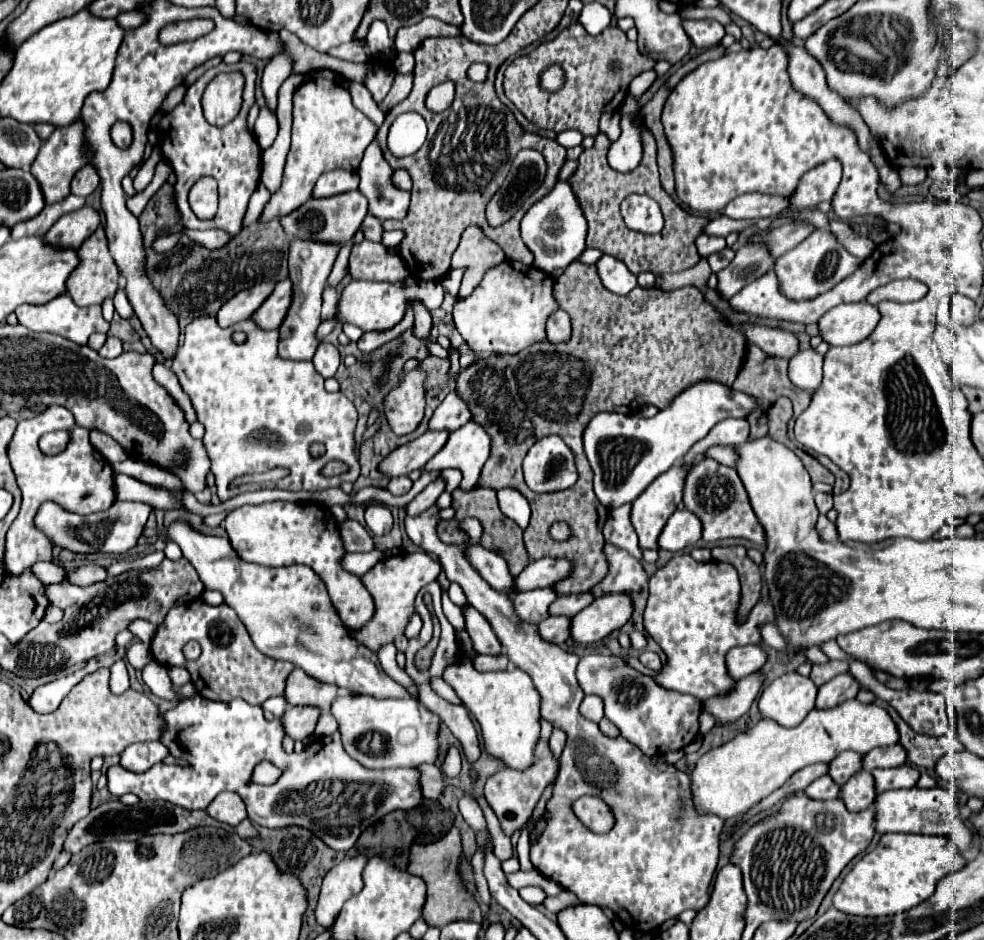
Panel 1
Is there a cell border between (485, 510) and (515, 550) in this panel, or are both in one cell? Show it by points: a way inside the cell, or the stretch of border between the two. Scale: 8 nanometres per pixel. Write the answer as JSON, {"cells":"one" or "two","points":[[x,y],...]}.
{"cells":"one","points":[[495,533]]}

